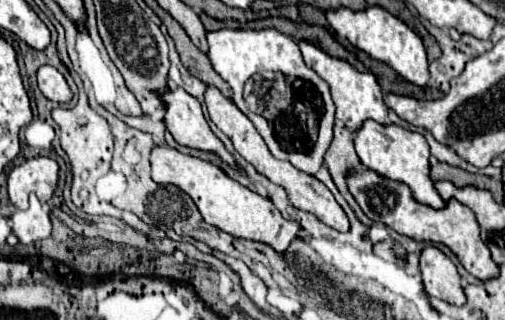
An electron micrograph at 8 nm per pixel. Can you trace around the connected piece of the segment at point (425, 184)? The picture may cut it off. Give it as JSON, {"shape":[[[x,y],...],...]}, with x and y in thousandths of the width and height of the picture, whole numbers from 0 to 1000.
{"shape":[[[727,375],[711,413],[703,413],[703,475],[715,500],[715,513],[739,538],[747,538],[758,556],[798,569],[814,588],[818,619],[830,638],[853,644],[861,656],[877,650],[881,631],[873,625],[853,550],[850,550],[850,456],[842,431],[826,413],[802,406],[794,394],[758,394],[743,375]]]}

